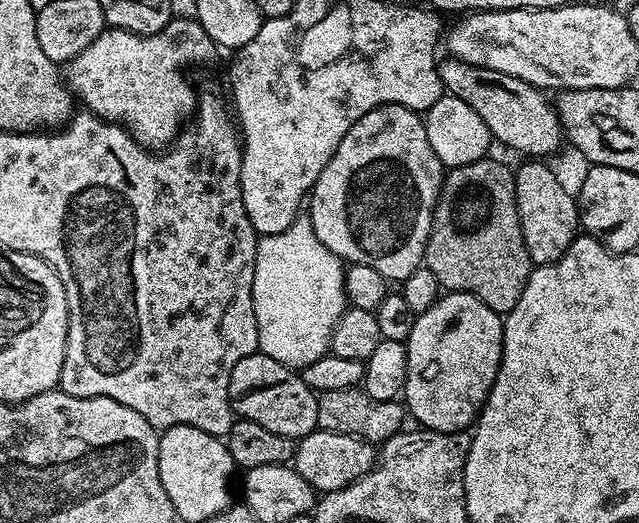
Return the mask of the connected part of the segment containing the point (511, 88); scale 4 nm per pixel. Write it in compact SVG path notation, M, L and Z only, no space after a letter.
M452 56L446 57L446 59L446 62L444 59L444 61L442 61L439 66L439 69L441 71L441 82L445 85L446 91L448 91L448 93L452 95L452 97L463 100L463 104L471 104L471 108L475 108L475 112L479 112L479 120L483 120L483 124L487 124L490 135L492 135L492 137L496 139L496 141L498 138L498 140L501 141L503 145L510 146L511 149L518 150L519 153L525 154L521 156L528 156L533 160L548 159L548 154L555 153L556 150L560 148L561 142L563 146L563 127L561 125L561 117L557 115L554 103L550 101L550 99L548 102L548 100L545 99L548 97L546 97L546 95L542 93L542 91L538 89L538 87L527 84L526 82L524 82L523 80L519 80L515 76L507 76L503 72L495 72L494 70L488 70L487 68L479 68L475 64L467 64L463 60L459 60L458 58L454 58Z

